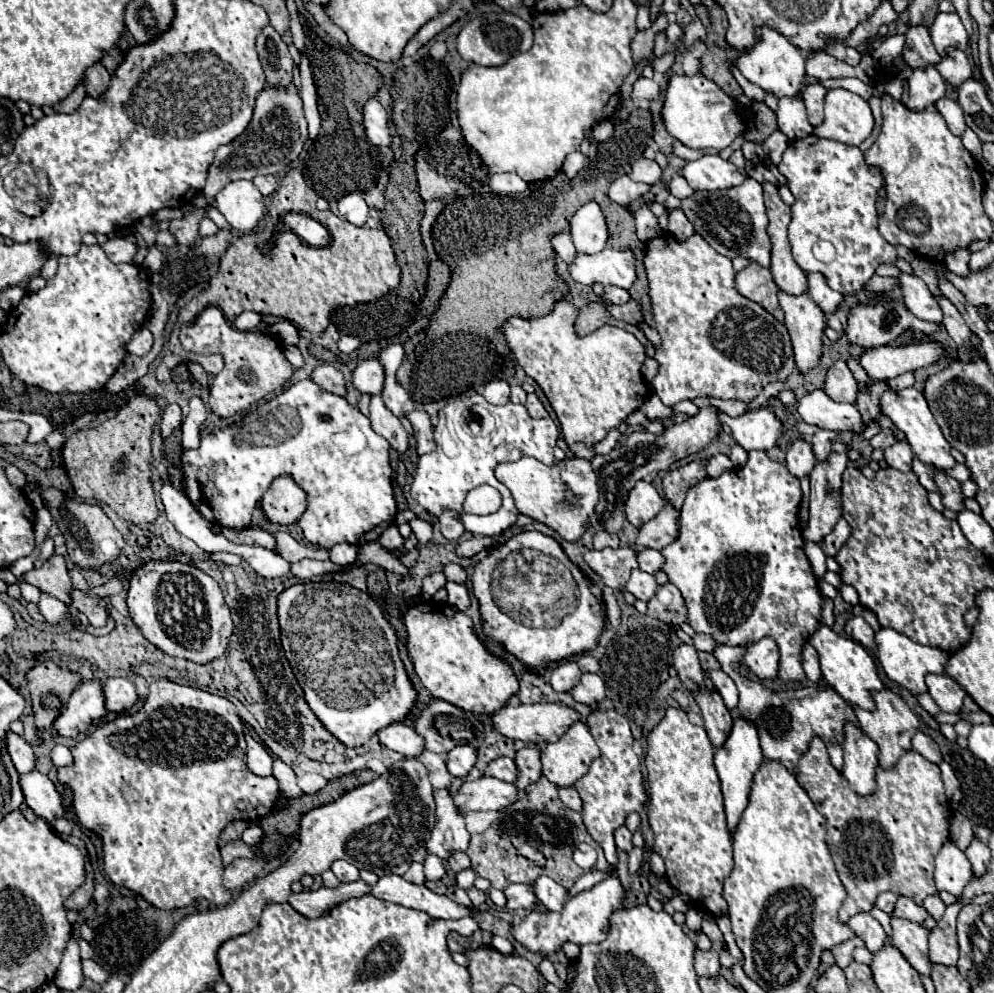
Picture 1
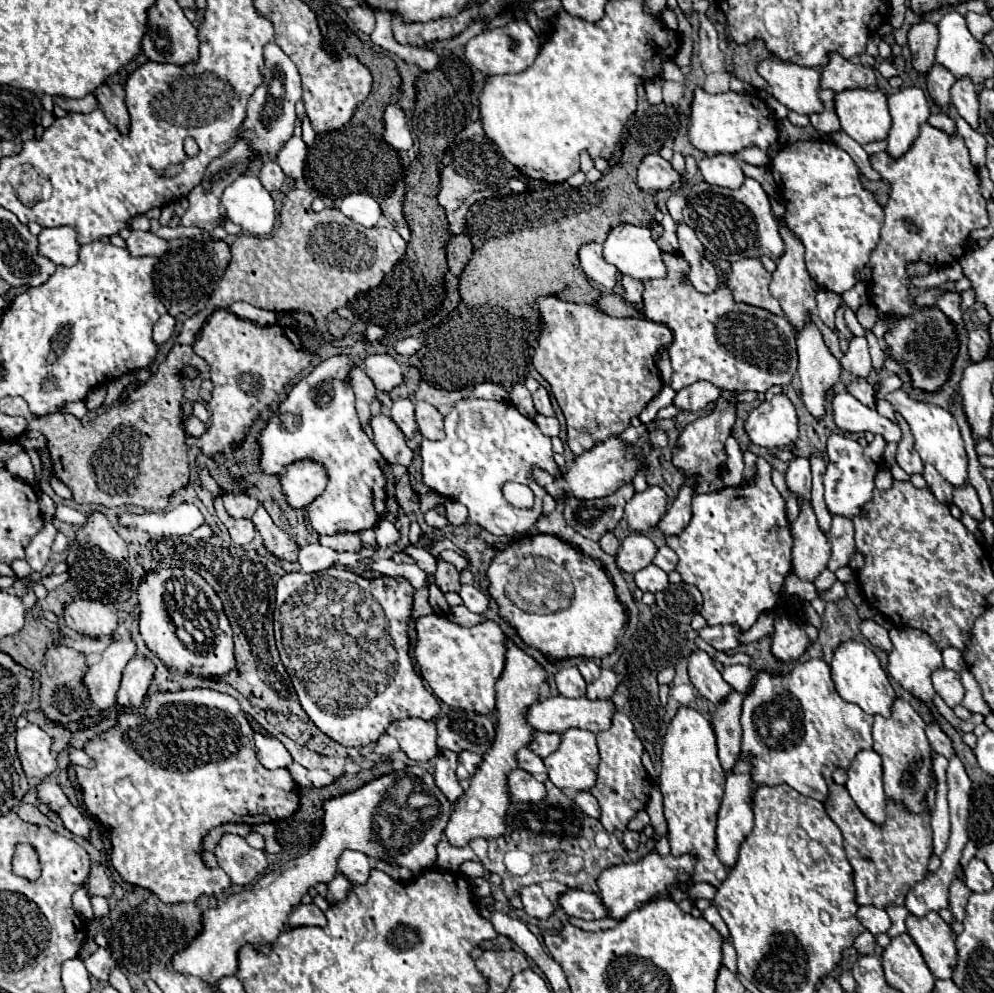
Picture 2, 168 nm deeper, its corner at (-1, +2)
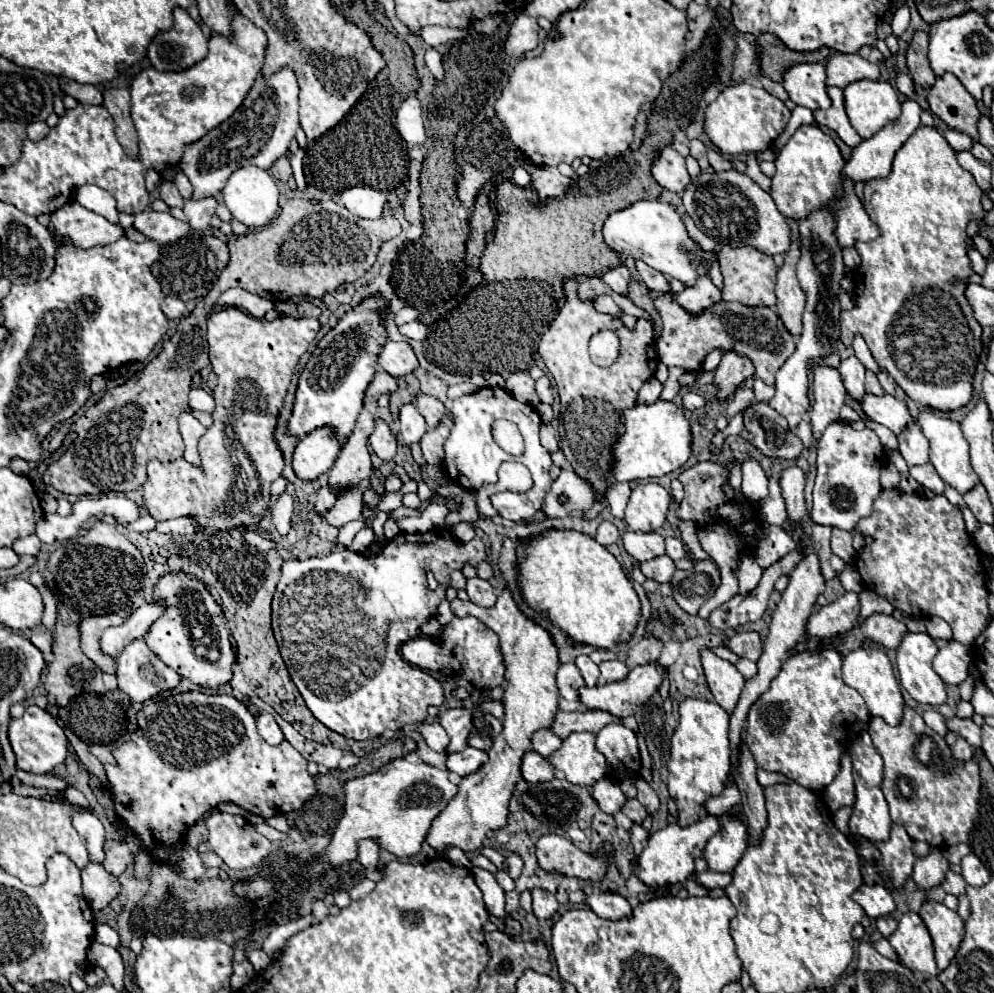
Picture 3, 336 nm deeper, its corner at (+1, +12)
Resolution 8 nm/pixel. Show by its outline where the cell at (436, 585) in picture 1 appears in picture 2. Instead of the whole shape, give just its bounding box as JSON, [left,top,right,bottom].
[436,561,460,591]

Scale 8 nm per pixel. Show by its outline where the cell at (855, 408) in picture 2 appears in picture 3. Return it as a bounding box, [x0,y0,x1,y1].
[862,395,914,435]

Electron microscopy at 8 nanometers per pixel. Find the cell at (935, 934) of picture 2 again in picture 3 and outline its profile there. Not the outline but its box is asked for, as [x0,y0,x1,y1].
[918,901,964,969]

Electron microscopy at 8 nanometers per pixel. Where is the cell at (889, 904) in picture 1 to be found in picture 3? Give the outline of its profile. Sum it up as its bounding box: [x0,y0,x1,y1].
[876,917,896,937]

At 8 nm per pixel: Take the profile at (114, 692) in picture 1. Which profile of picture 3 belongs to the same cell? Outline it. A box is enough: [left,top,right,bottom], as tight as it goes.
[116,639,182,703]

